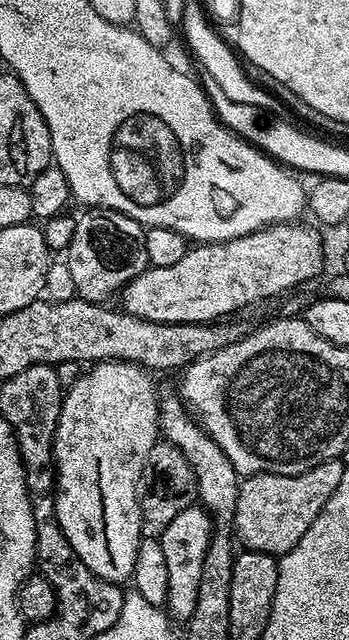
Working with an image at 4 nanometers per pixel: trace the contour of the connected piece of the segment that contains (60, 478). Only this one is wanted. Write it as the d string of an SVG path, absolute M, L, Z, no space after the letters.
M110 359L89 366L81 374L80 379L74 381L71 387L64 392L62 409L56 426L56 440L52 443L52 454L56 457L54 498L58 525L66 537L66 541L70 541L74 553L78 553L82 565L86 565L86 569L90 569L90 573L94 573L99 579L121 585L127 584L131 580L134 573L134 561L138 557L138 545L142 538L140 534L140 474L146 465L146 457L150 457L150 449L154 449L154 445L157 443L158 436L162 431L160 426L160 399L158 394L156 395L156 383L151 378L155 379L148 368L140 366L139 363L124 363L121 359Z

